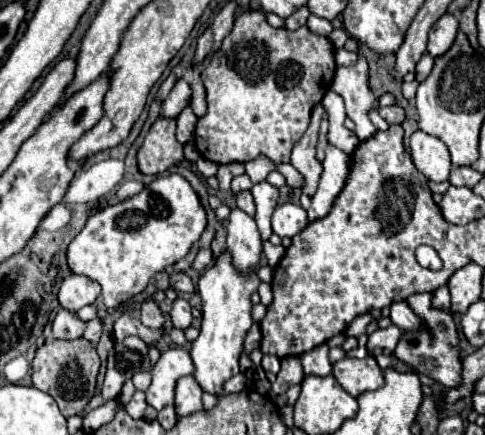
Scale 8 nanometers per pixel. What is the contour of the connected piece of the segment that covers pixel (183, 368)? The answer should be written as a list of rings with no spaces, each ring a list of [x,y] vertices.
[[[173,347],[161,353],[159,361],[153,367],[153,381],[145,391],[147,403],[161,411],[165,405],[173,403],[175,383],[183,375],[191,375],[195,371],[189,351],[183,347]]]

